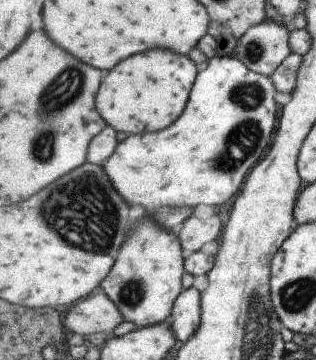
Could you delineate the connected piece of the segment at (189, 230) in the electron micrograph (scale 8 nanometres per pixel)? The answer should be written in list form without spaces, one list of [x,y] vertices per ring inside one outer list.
[[[217,214],[202,220],[189,218],[178,230],[179,241],[186,254],[200,252],[204,245],[222,237],[222,221]]]

